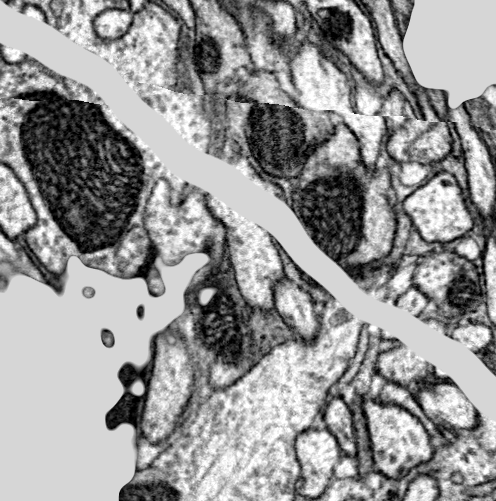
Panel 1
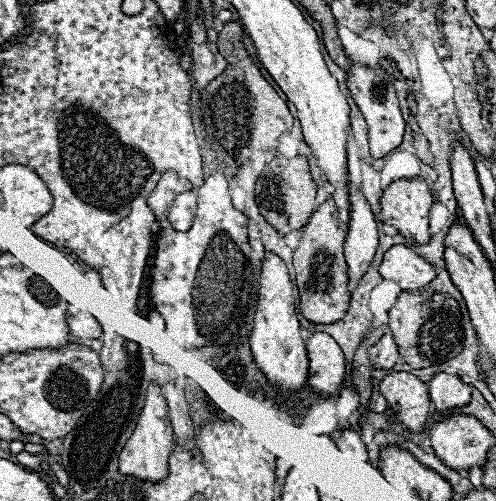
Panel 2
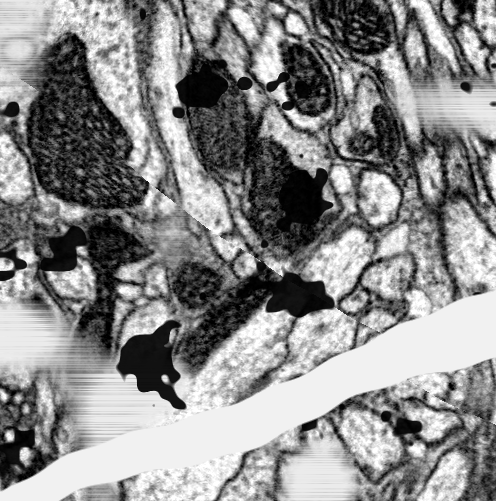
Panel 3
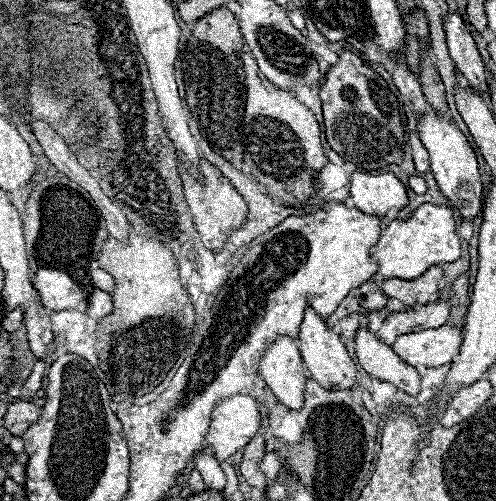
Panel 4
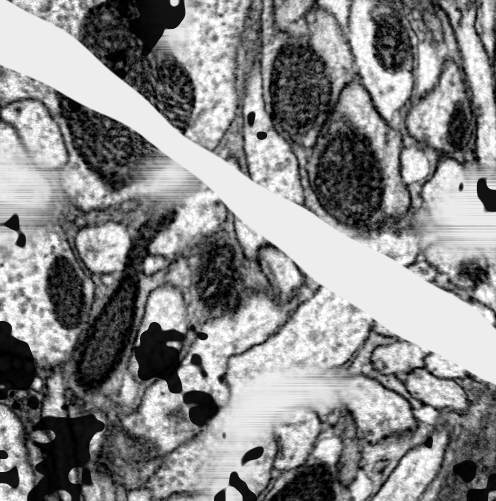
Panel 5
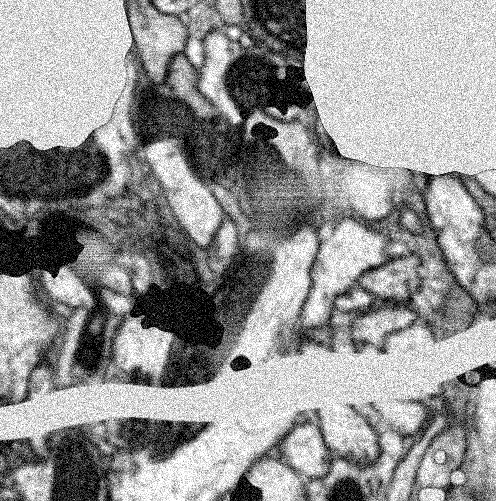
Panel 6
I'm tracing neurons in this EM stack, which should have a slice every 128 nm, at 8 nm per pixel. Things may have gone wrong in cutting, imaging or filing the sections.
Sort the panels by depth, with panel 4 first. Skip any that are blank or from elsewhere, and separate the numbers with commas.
4, 6, 3, 5, 1, 2

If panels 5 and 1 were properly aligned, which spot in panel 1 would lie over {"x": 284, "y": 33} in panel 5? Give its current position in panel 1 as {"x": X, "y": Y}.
{"x": 211, "y": 70}

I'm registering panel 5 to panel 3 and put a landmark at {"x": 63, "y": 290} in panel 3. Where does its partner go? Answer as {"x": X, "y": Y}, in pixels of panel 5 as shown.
{"x": 88, "y": 256}

